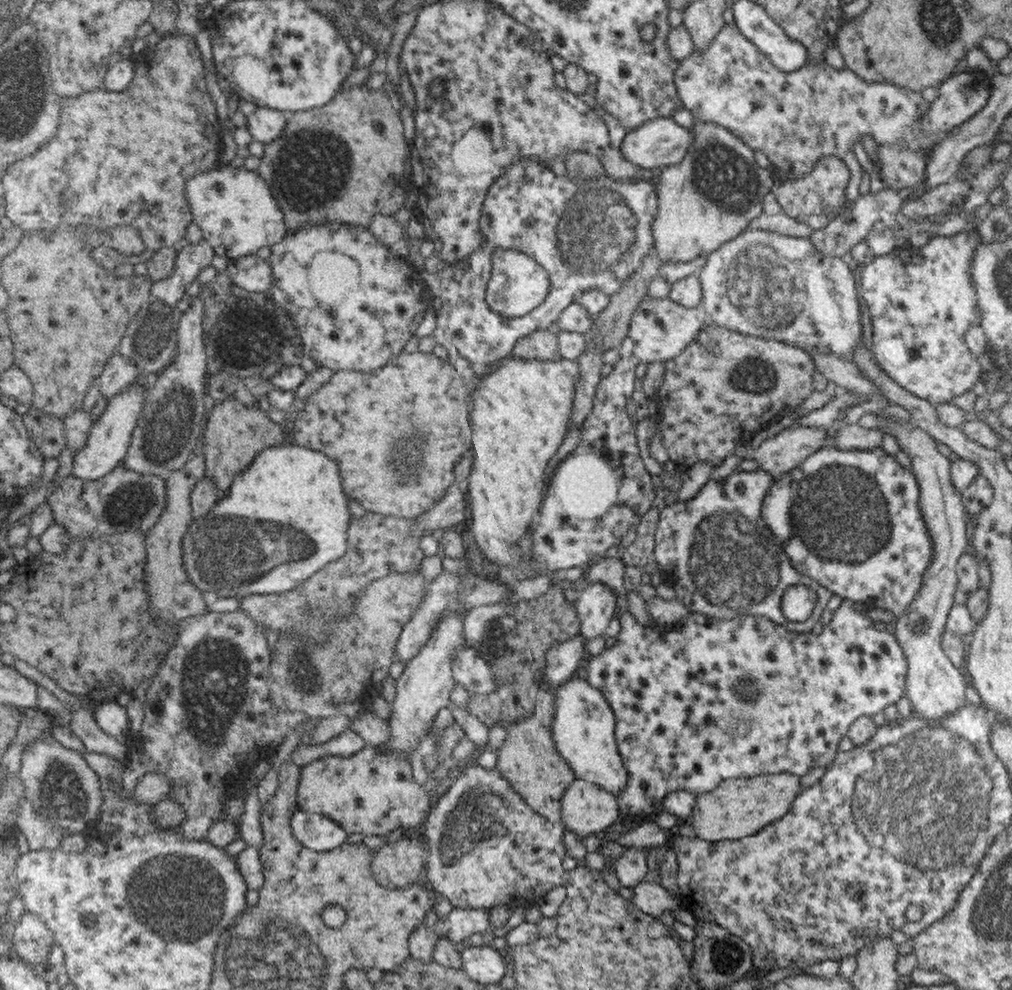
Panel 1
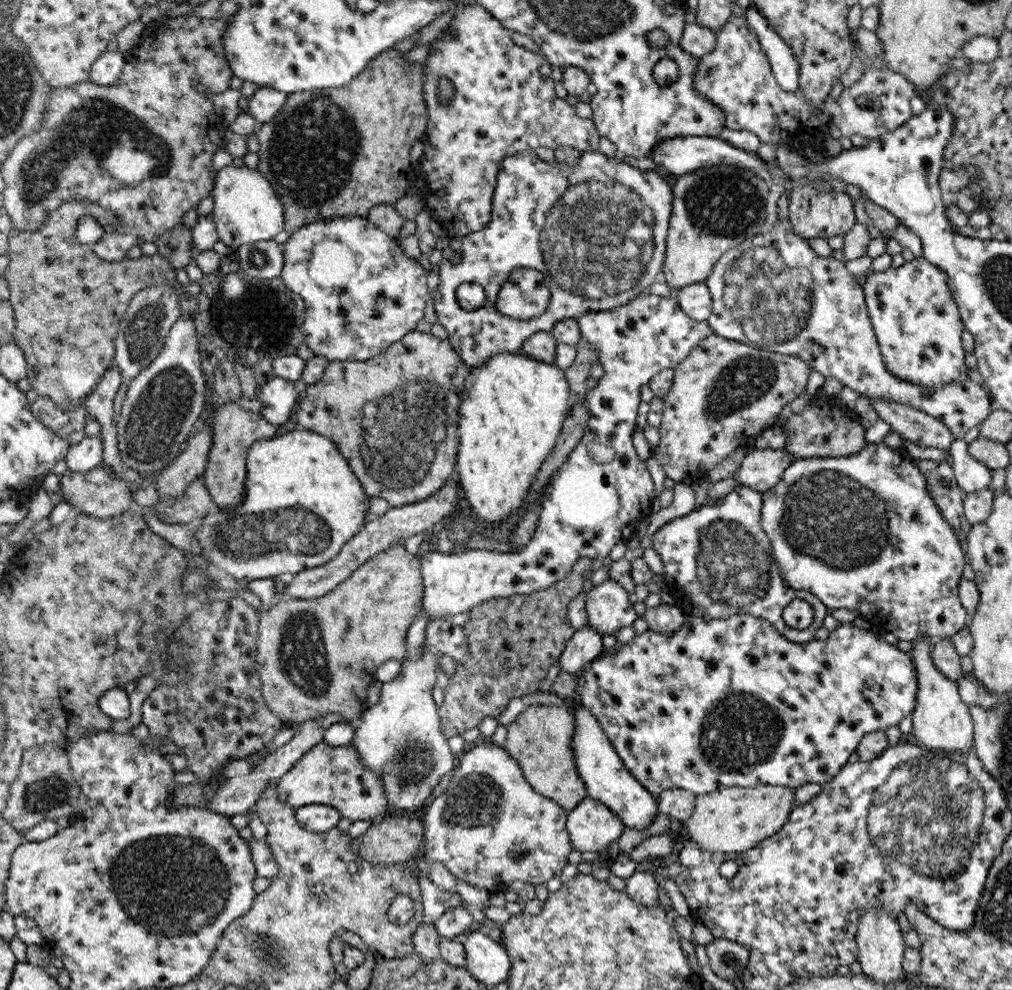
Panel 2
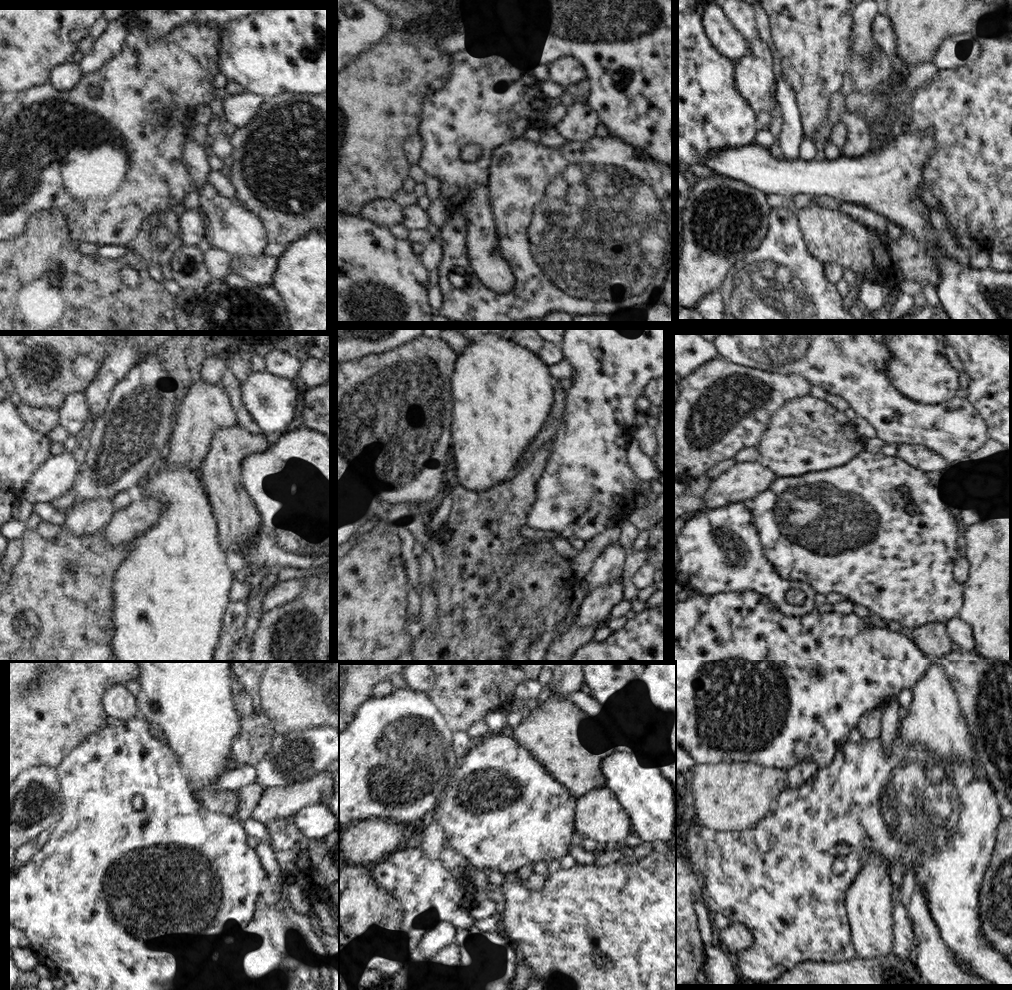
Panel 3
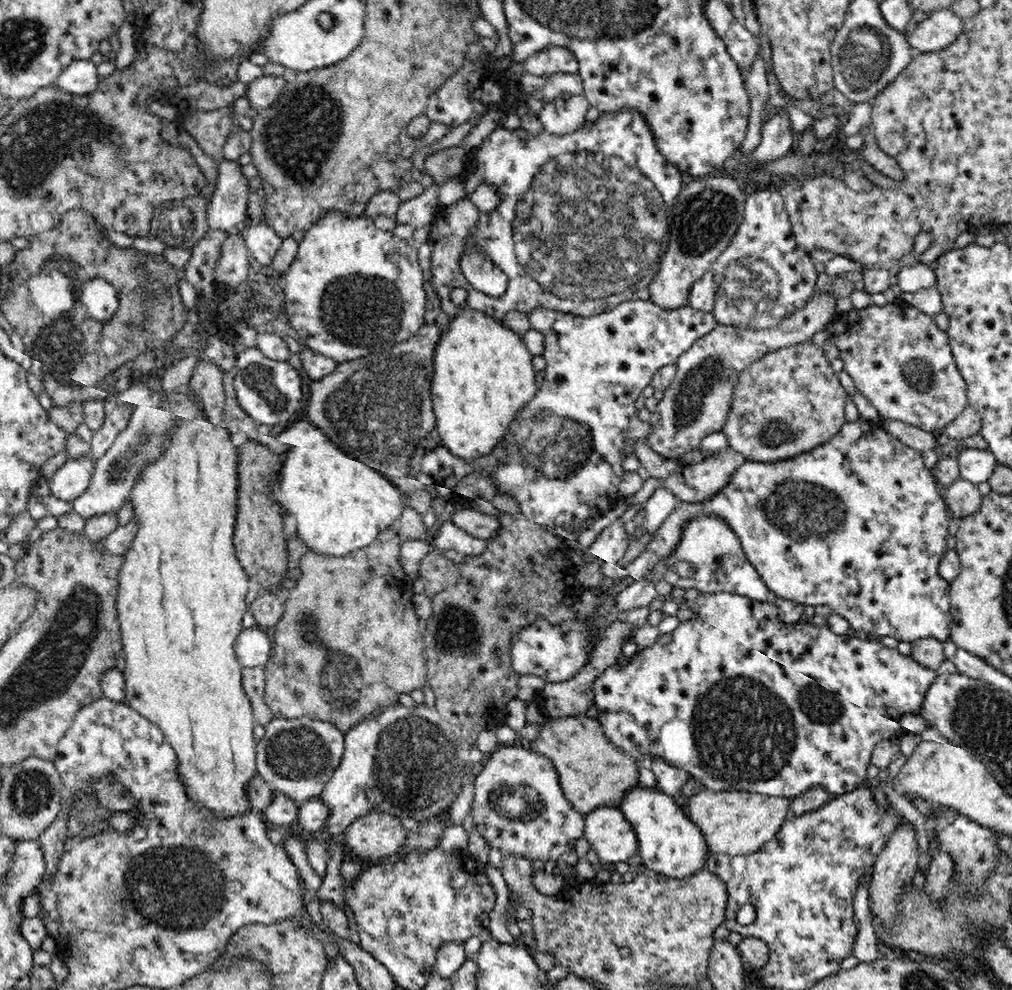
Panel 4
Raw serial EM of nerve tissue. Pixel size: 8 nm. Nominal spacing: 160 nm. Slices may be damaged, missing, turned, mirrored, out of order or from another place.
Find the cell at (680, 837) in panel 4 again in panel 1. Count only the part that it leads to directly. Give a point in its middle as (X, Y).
(585, 726)

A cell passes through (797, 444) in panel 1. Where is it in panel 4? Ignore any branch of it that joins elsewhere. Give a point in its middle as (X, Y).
(697, 483)

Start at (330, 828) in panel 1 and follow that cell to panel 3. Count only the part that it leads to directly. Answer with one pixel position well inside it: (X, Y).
(316, 822)

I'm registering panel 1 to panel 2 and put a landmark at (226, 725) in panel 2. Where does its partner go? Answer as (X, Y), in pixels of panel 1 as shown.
(228, 737)

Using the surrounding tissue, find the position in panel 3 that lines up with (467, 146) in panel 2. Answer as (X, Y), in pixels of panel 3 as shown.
(462, 145)

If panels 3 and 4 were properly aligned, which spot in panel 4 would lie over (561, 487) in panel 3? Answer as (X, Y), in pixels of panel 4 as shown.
(555, 490)

